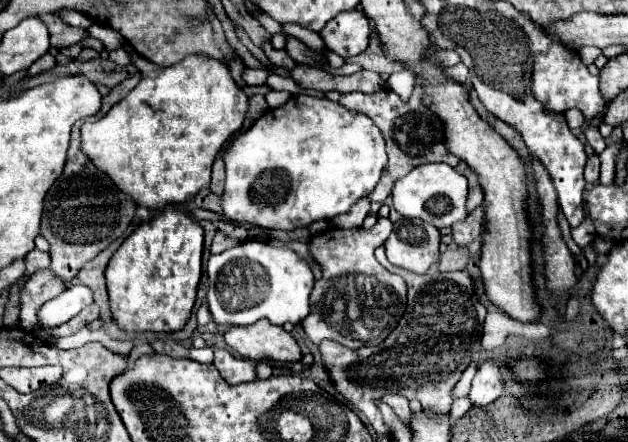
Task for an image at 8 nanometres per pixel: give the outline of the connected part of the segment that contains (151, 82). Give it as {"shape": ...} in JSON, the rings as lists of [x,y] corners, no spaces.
{"shape":[[[132,55],[132,61],[140,69],[140,83],[120,103],[116,103],[106,117],[82,125],[82,153],[88,155],[88,159],[106,173],[120,191],[130,195],[136,205],[156,211],[166,205],[184,203],[188,197],[194,197],[200,189],[210,185],[214,157],[226,139],[242,127],[248,97],[234,83],[228,67],[210,57],[188,55],[184,61],[162,69],[136,55]]]}

